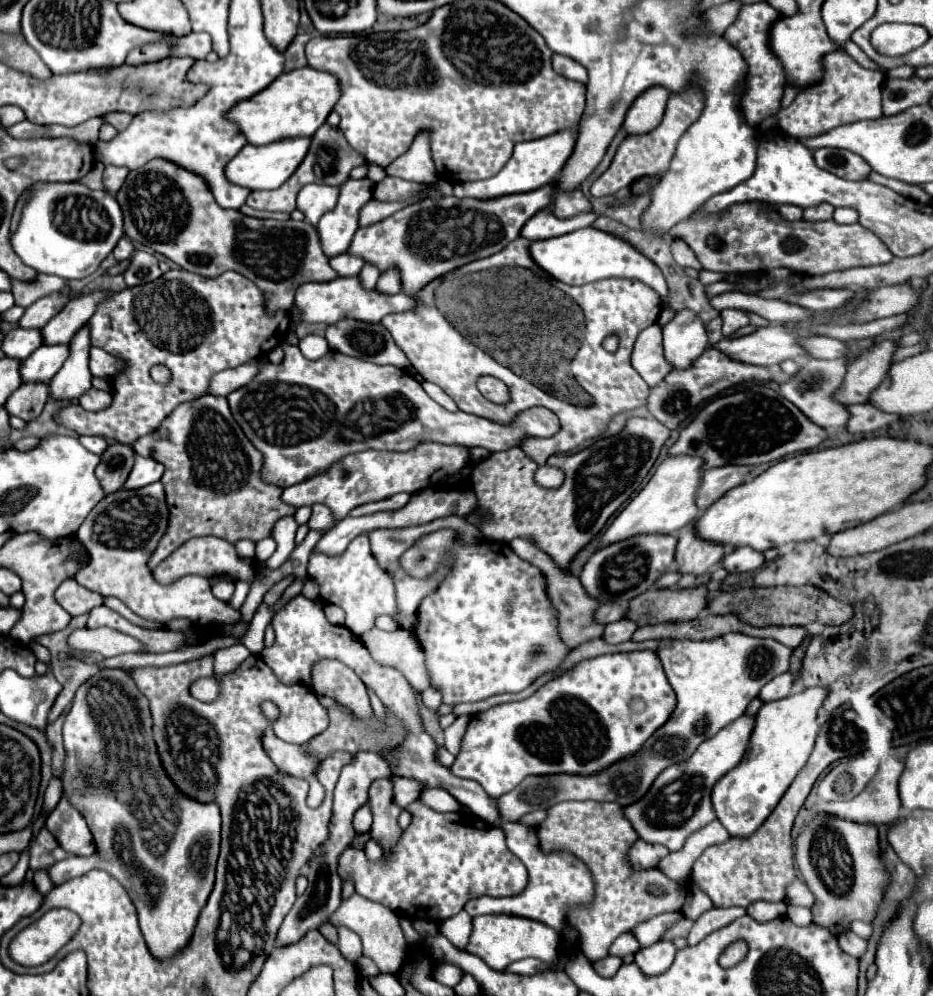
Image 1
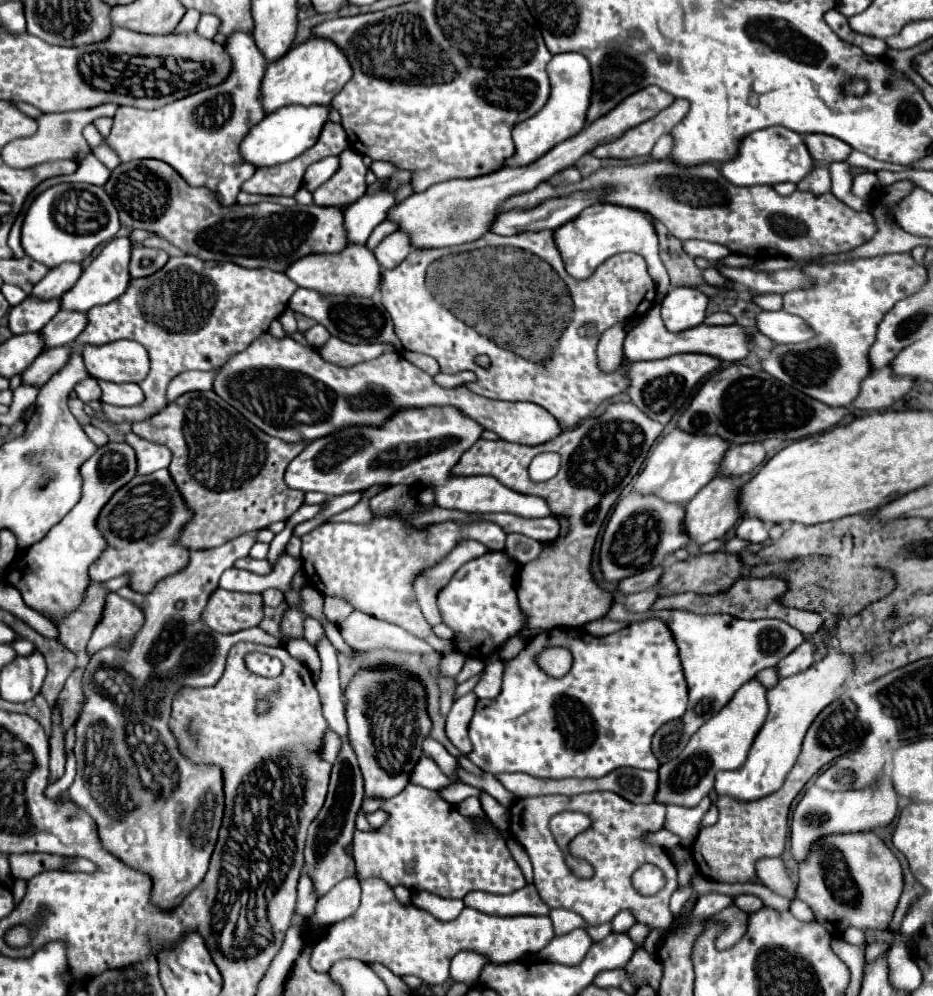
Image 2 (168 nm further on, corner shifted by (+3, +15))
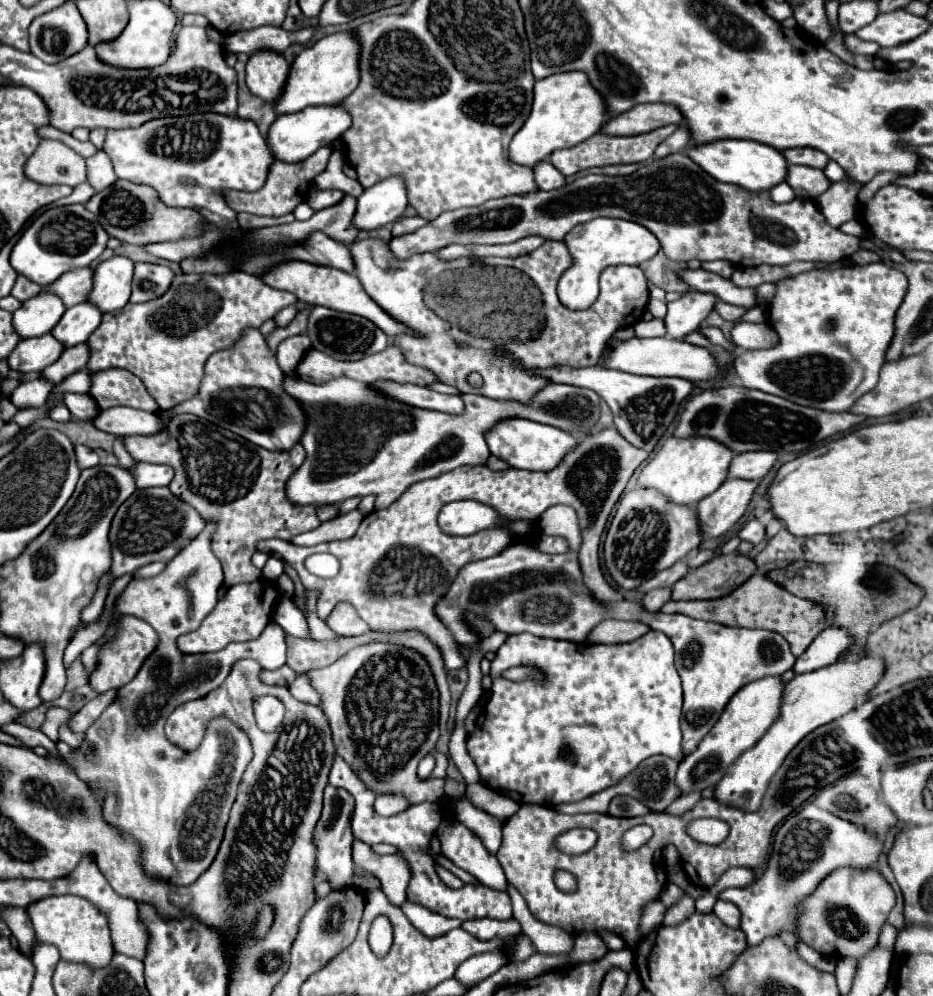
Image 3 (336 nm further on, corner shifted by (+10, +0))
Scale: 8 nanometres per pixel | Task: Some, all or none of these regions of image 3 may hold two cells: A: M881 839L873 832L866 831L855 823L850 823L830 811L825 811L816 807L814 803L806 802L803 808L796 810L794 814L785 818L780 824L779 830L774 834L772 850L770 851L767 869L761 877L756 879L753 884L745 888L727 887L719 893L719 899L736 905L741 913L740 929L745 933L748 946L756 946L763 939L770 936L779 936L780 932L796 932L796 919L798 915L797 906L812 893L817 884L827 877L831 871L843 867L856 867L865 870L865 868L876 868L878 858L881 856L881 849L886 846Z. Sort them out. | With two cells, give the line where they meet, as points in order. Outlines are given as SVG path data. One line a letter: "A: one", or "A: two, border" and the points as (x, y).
A: one

